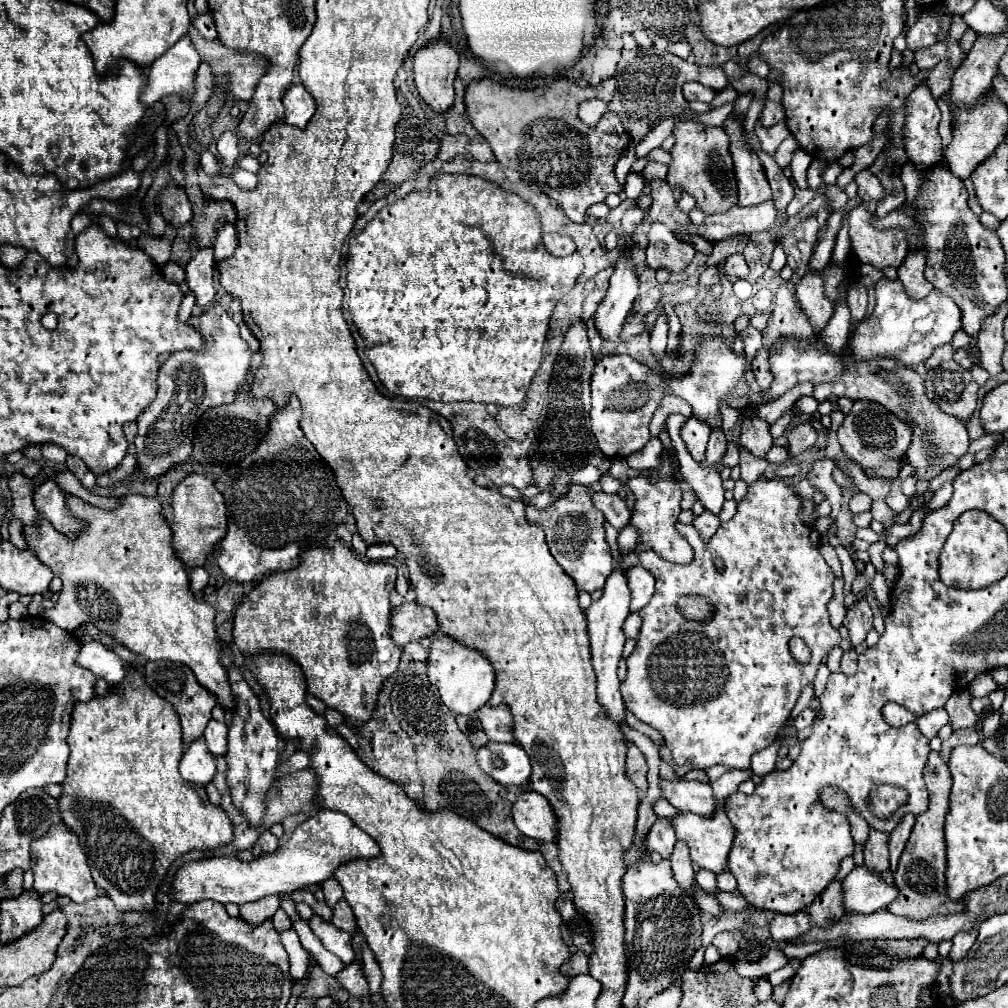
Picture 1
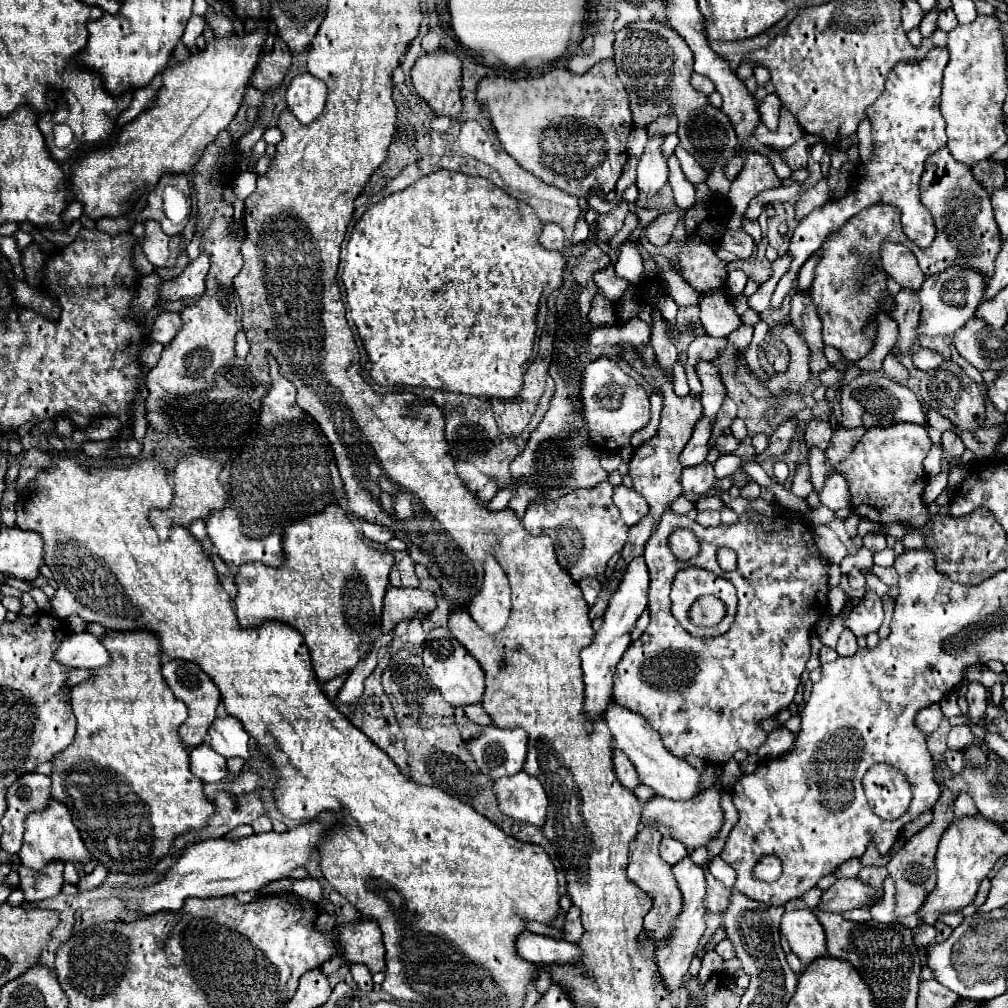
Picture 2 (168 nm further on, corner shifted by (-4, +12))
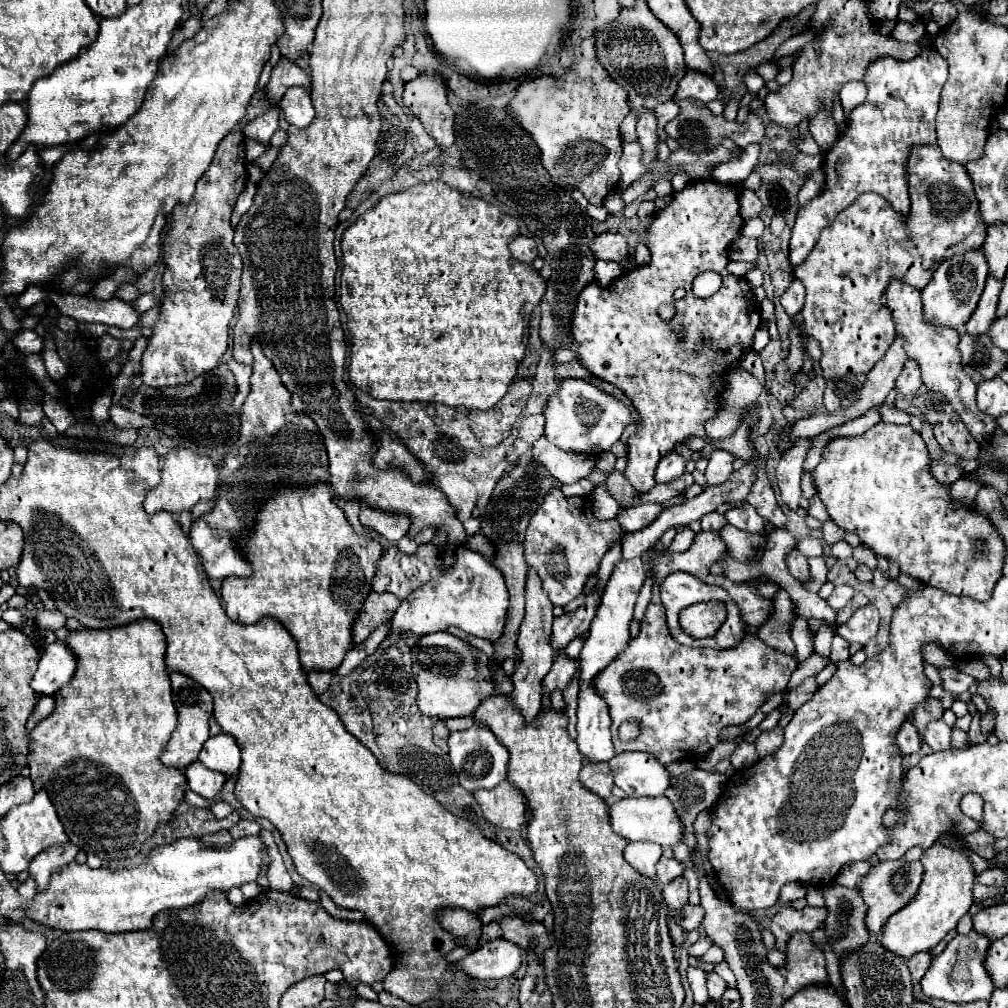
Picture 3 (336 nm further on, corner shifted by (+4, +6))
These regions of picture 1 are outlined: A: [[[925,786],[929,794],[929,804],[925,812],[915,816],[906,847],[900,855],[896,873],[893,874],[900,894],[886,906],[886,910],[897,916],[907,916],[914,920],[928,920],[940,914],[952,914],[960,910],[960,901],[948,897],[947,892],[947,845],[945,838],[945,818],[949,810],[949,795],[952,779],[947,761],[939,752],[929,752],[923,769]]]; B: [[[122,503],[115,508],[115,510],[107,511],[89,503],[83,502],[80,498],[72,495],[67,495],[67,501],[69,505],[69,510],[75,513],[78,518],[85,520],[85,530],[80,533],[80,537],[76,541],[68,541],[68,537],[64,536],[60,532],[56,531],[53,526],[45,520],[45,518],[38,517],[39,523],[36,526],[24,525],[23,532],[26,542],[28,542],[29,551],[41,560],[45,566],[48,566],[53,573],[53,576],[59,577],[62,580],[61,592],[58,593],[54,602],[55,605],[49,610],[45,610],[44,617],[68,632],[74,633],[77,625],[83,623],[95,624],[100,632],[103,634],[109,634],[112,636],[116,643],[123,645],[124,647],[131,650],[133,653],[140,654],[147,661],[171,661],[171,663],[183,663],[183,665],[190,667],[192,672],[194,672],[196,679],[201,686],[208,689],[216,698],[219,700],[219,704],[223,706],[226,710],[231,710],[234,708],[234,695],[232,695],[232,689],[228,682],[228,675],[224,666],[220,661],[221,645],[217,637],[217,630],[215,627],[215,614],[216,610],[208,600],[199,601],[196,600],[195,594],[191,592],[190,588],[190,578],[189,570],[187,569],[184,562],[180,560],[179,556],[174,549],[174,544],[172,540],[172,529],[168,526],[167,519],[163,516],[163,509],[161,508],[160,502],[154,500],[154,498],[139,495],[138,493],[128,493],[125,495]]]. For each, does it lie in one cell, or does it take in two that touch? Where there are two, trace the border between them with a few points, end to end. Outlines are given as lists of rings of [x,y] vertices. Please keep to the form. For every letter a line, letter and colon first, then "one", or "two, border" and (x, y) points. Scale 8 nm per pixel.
A: one
B: one

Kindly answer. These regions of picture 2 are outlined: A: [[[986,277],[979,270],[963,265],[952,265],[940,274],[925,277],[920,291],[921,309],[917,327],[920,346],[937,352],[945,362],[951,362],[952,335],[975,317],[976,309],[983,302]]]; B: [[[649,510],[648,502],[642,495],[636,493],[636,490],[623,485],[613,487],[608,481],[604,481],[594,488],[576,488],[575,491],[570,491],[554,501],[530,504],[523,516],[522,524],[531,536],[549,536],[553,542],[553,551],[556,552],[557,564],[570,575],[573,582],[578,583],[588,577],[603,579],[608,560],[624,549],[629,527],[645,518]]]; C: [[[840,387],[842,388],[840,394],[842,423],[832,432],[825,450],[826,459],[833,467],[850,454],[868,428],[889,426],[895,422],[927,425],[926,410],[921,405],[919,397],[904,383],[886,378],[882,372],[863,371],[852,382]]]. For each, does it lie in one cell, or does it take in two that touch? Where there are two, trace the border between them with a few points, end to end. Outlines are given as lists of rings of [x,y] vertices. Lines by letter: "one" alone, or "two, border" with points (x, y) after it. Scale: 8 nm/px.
A: two, border (919, 335), (947, 335), (950, 337)
B: two, border (614, 487), (612, 491), (613, 504), (628, 527)
C: two, border (840, 425), (845, 427), (862, 425), (865, 429)

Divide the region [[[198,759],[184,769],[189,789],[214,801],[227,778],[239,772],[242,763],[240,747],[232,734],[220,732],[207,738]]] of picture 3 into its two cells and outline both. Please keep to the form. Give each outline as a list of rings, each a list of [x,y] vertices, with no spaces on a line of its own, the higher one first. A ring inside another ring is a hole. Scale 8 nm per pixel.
[[[225,732],[209,736],[202,745],[198,759],[204,766],[217,770],[227,777],[237,775],[242,763],[241,751],[236,738]]]
[[[199,760],[185,767],[184,775],[187,778],[189,789],[208,801],[215,800],[228,778],[217,770],[204,766]]]

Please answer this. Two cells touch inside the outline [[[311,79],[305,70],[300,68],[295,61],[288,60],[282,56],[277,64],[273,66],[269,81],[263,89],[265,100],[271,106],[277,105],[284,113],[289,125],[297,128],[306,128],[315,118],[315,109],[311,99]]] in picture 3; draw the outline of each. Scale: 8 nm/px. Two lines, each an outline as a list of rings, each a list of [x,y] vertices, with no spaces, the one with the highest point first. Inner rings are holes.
[[[282,56],[277,64],[273,66],[269,81],[263,89],[265,100],[271,106],[278,105],[284,93],[294,86],[303,86],[304,89],[309,91],[311,90],[311,79],[295,61]]]
[[[303,86],[289,88],[277,107],[284,113],[288,124],[297,128],[308,127],[315,118],[311,92],[304,89]]]

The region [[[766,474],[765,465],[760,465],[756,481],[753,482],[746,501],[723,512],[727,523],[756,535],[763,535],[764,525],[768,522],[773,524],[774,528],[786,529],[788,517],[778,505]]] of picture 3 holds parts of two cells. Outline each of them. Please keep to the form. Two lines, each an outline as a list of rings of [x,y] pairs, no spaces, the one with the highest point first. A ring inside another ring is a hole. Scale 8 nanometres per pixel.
[[[760,465],[756,481],[753,482],[751,492],[748,493],[745,502],[754,506],[758,515],[764,518],[766,523],[770,522],[774,528],[786,529],[788,517],[778,505],[775,492],[766,474],[765,465]]]
[[[745,501],[737,507],[730,507],[728,511],[724,511],[723,516],[732,526],[756,535],[763,535],[764,525],[767,524],[766,520],[758,515],[754,506]]]

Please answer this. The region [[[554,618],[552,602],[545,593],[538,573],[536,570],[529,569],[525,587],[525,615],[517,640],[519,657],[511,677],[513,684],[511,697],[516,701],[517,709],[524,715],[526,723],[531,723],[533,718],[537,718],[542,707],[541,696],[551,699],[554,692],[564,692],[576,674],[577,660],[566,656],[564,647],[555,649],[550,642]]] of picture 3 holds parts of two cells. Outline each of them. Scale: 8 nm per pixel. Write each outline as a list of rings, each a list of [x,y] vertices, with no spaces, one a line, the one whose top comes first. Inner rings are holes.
[[[529,569],[525,587],[525,615],[519,628],[517,640],[519,657],[511,677],[513,684],[511,697],[513,701],[516,701],[517,709],[524,715],[526,723],[533,722],[533,718],[537,718],[537,714],[541,710],[541,683],[544,676],[548,674],[556,656],[556,649],[550,642],[554,618],[552,602],[549,601],[547,593],[545,593],[538,573],[536,570]]]
[[[564,647],[556,649],[552,666],[541,683],[541,696],[551,699],[554,692],[564,692],[568,688],[568,684],[572,682],[572,678],[575,677],[576,662],[575,658],[566,656]]]

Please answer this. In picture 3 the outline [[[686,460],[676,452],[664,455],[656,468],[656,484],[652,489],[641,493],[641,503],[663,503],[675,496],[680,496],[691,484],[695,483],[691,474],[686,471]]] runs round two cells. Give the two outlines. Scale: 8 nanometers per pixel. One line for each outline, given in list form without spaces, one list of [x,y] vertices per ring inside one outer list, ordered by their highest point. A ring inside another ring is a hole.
[[[670,452],[664,455],[658,467],[656,468],[655,479],[659,484],[677,480],[686,471],[686,460],[676,452]]]
[[[685,472],[677,480],[672,480],[672,482],[666,482],[663,484],[656,483],[652,489],[646,491],[646,493],[641,493],[641,503],[653,502],[653,503],[663,503],[675,496],[680,496],[680,492],[684,492],[691,484],[694,484],[695,480],[691,474]]]

